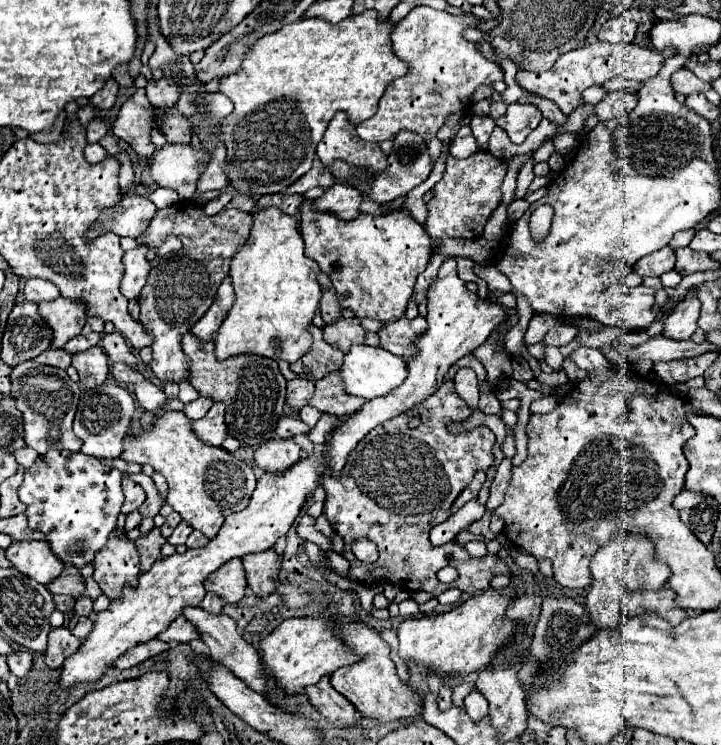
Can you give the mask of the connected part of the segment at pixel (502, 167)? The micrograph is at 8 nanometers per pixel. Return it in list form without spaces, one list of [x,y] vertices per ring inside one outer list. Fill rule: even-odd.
[[[480,150],[470,158],[458,160],[452,154],[446,158],[442,180],[432,188],[432,200],[426,204],[428,218],[422,224],[432,240],[438,238],[476,238],[494,208],[500,204],[500,184],[506,176],[506,162],[494,158],[488,150]]]

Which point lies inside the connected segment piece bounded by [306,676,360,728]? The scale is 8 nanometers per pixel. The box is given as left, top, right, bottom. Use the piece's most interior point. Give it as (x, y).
(332, 705)

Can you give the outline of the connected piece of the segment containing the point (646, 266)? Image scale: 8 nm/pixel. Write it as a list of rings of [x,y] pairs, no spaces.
[[[664,246],[658,252],[652,252],[648,256],[644,256],[640,262],[636,262],[634,270],[640,276],[662,276],[664,272],[672,270],[676,264],[676,254],[670,246]]]

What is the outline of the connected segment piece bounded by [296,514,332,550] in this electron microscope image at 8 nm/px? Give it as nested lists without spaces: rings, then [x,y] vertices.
[[[304,514],[304,516],[300,518],[300,522],[298,522],[298,528],[296,528],[298,536],[300,536],[302,540],[308,540],[308,542],[318,544],[320,550],[332,550],[332,540],[326,538],[322,532],[318,532],[314,524],[316,524],[316,518]]]

